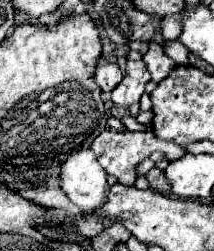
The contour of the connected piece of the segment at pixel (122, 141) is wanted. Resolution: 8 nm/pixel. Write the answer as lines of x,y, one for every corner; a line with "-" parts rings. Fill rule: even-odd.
105,129
93,143
91,143
91,149
95,151
101,167
109,173
109,175
115,175
119,183
123,185
133,185
135,183
135,167
139,161
147,159
153,151
163,151
165,155
183,155
185,149
177,143
171,143
171,141
165,141
165,139
159,139
155,137
151,131
147,133
131,133
131,131
113,131
113,129

